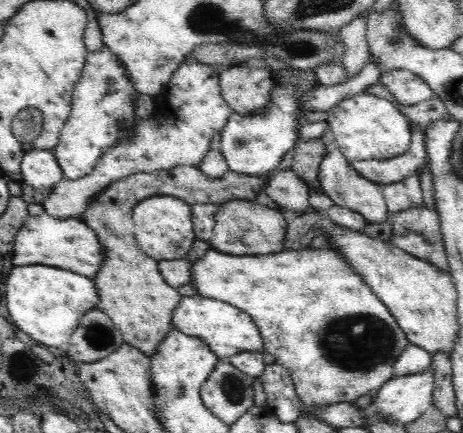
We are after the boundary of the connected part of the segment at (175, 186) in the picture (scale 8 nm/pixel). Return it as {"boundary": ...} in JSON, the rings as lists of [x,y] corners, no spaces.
{"boundary":[[[183,166],[157,173],[138,173],[120,179],[91,198],[87,210],[77,220],[91,227],[102,244],[102,261],[95,274],[93,287],[97,291],[98,307],[115,323],[125,343],[137,347],[149,356],[171,329],[172,310],[179,302],[177,289],[165,283],[159,273],[158,261],[147,256],[135,240],[133,214],[135,206],[156,195],[171,196],[193,204],[225,205],[233,201],[253,201],[264,191],[269,176],[239,175],[225,169],[220,177],[210,176],[202,168]]]}

